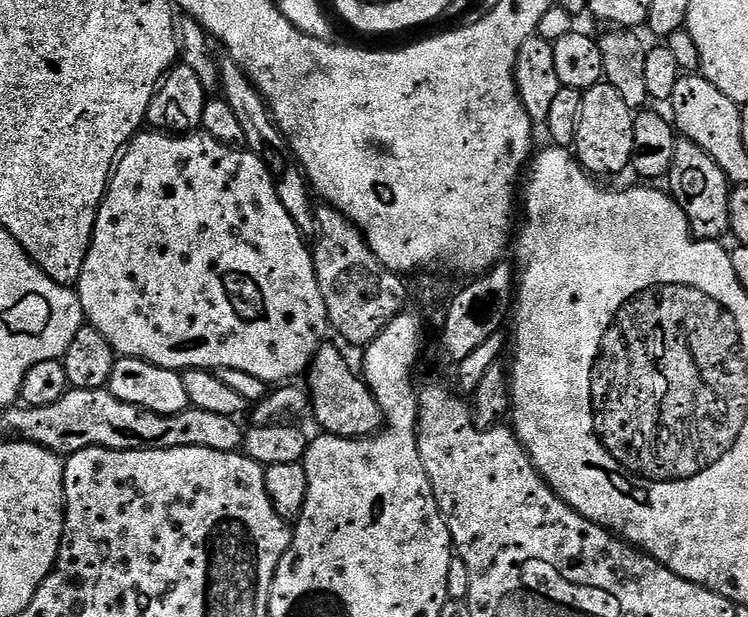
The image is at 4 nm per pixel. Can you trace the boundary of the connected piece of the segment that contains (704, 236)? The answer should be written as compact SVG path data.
M683 138L677 139L666 183L668 183L667 191L676 201L677 206L686 214L688 226L697 240L719 241L724 238L720 236L729 235L732 226L730 222L730 198L732 197L730 181L722 170L722 166L718 166L718 162L714 162L714 158L710 158L710 154L702 150L702 146Z

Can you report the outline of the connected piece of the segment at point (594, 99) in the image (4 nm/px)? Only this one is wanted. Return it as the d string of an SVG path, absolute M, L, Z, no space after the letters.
M606 82L588 88L582 98L582 114L578 118L578 134L574 145L574 155L593 177L616 176L628 172L634 150L634 109L626 106L622 94Z

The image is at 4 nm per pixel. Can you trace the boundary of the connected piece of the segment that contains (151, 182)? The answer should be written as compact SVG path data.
M141 130L132 137L128 147L116 161L104 201L98 210L98 218L92 231L92 245L82 266L78 295L87 323L97 328L121 357L133 356L154 366L177 370L243 370L245 374L254 374L254 378L262 378L269 386L291 381L288 380L291 376L296 376L299 372L300 375L307 373L312 357L320 349L320 345L325 343L327 336L324 335L329 335L330 332L326 302L322 298L322 290L318 290L312 250L309 241L304 241L304 236L305 233L296 225L294 218L286 214L286 206L278 204L276 181L254 152L244 148L228 148L203 130L191 134Z

